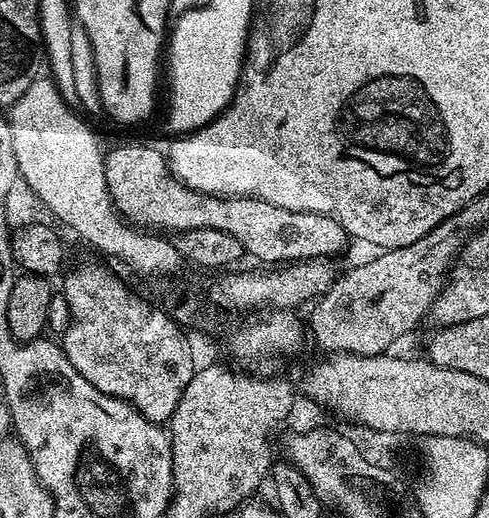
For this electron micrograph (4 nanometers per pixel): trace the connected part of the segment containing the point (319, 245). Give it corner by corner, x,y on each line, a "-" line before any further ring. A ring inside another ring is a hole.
125,144
113,153
105,156
105,177
107,190
113,207
130,225
144,226
149,230
170,228
173,234
190,232
206,228
219,230
225,236
237,239
245,247
246,253
257,260
266,260
266,265
281,266
286,262
303,260
319,260
322,258
337,258
345,248
347,237
343,226
335,222
335,218
324,216
318,212
292,212
279,206
269,204
265,200
256,200
254,196
208,196
206,192
196,192
182,184
169,171
169,162
164,151
152,148
149,144

